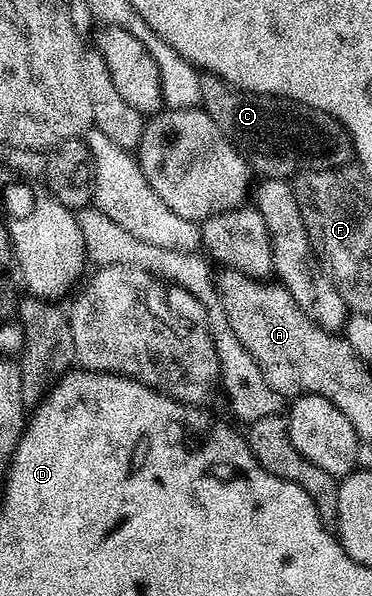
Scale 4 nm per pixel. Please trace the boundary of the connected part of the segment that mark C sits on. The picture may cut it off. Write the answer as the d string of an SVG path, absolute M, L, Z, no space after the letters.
M212 74L201 77L200 107L219 126L248 162L258 177L267 180L289 180L298 172L313 168L346 167L354 159L353 140L331 112L320 112L286 96L265 96L261 92L246 92L223 78Z

